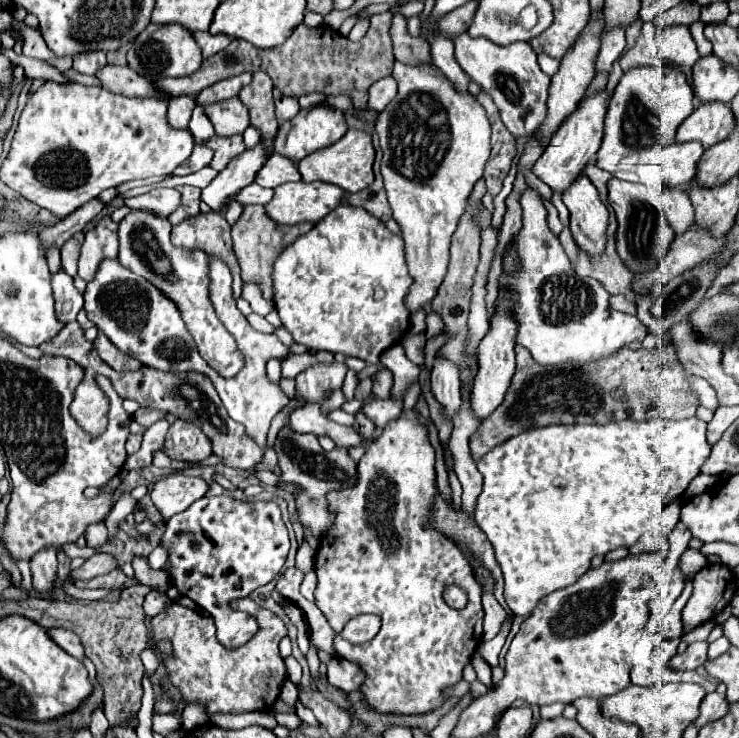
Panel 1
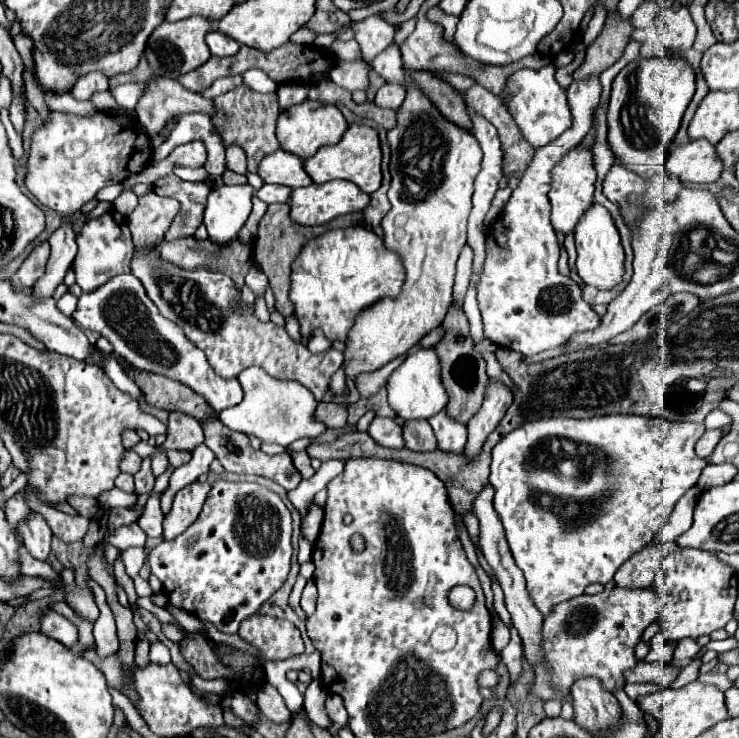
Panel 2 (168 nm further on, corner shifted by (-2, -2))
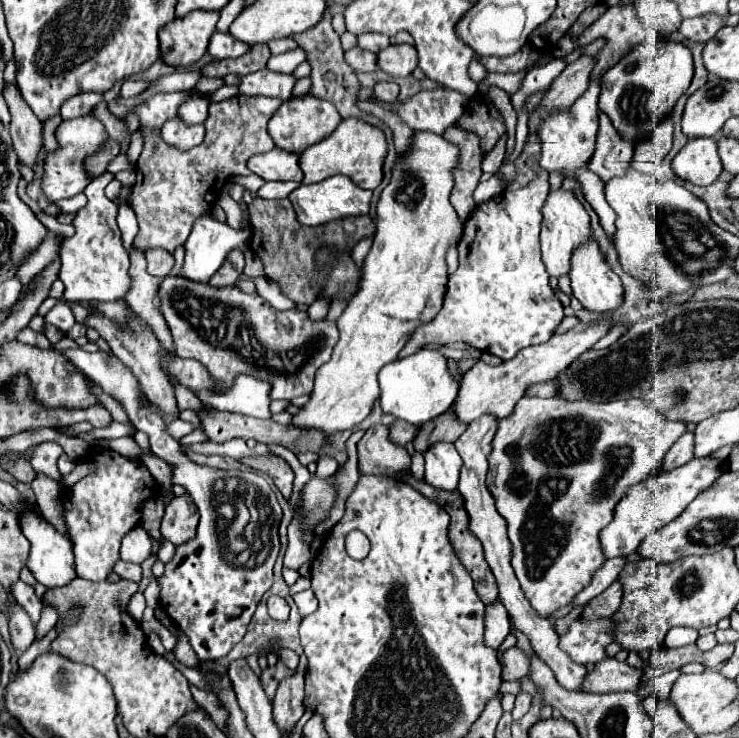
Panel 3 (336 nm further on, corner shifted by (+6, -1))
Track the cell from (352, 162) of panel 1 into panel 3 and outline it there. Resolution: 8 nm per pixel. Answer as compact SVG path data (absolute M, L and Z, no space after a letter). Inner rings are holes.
M351 117L343 119L339 127L329 137L325 137L325 141L319 141L317 145L311 145L305 153L301 153L299 165L305 173L303 183L319 183L331 175L341 173L363 189L375 189L383 179L385 157L387 157L385 133L379 127L373 127L361 119Z

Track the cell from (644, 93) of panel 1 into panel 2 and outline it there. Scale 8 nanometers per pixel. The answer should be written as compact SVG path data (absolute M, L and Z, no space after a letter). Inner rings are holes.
M679 56L641 58L629 62L613 80L607 108L607 140L623 164L663 164L695 94L693 68Z

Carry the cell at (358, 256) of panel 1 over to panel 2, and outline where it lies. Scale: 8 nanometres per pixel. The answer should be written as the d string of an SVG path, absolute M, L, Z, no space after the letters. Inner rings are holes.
M349 226L325 232L311 242L307 242L291 266L291 286L289 298L293 302L293 314L299 322L301 338L309 340L313 332L319 328L327 336L327 340L347 342L349 330L359 312L367 310L367 306L377 304L381 298L397 298L401 286L405 284L405 266L401 266L401 258L391 250L385 250L385 240L379 238L373 230L365 226Z

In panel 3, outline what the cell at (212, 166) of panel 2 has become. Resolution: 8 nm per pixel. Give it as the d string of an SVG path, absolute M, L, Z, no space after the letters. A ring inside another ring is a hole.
M191 99L179 107L179 117L187 123L203 123L209 115L209 103L205 99Z

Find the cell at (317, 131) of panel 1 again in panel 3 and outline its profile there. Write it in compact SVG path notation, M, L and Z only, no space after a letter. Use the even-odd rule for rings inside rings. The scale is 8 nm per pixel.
M303 95L303 97L285 101L277 109L277 113L269 121L269 135L273 137L277 147L291 151L291 153L303 153L303 151L295 151L295 149L307 149L309 145L323 141L327 135L333 133L333 129L339 123L341 123L341 115L329 101L323 101L323 99L317 99L311 95Z

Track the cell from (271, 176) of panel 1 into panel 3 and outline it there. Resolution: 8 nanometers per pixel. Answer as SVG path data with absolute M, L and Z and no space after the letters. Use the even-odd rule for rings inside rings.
M279 147L261 155L253 155L247 161L247 167L251 169L251 173L259 175L265 181L301 181L303 179L303 171L299 167L299 155L283 151Z

